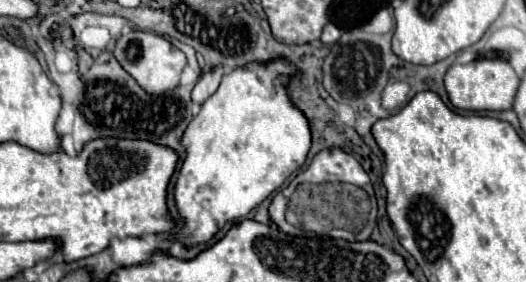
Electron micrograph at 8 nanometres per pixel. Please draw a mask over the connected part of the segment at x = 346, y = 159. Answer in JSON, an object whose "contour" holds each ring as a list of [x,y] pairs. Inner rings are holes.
{"contour":[[[340,147],[322,149],[312,159],[308,169],[298,173],[292,183],[282,189],[270,203],[272,221],[276,221],[276,225],[284,233],[294,233],[294,229],[300,227],[296,235],[304,235],[306,231],[314,235],[326,235],[330,229],[334,229],[334,233],[340,233],[340,229],[348,229],[345,233],[352,233],[354,239],[370,239],[377,212],[378,205],[368,173],[350,153],[342,151]],[[284,207],[288,221],[284,219]]]}

